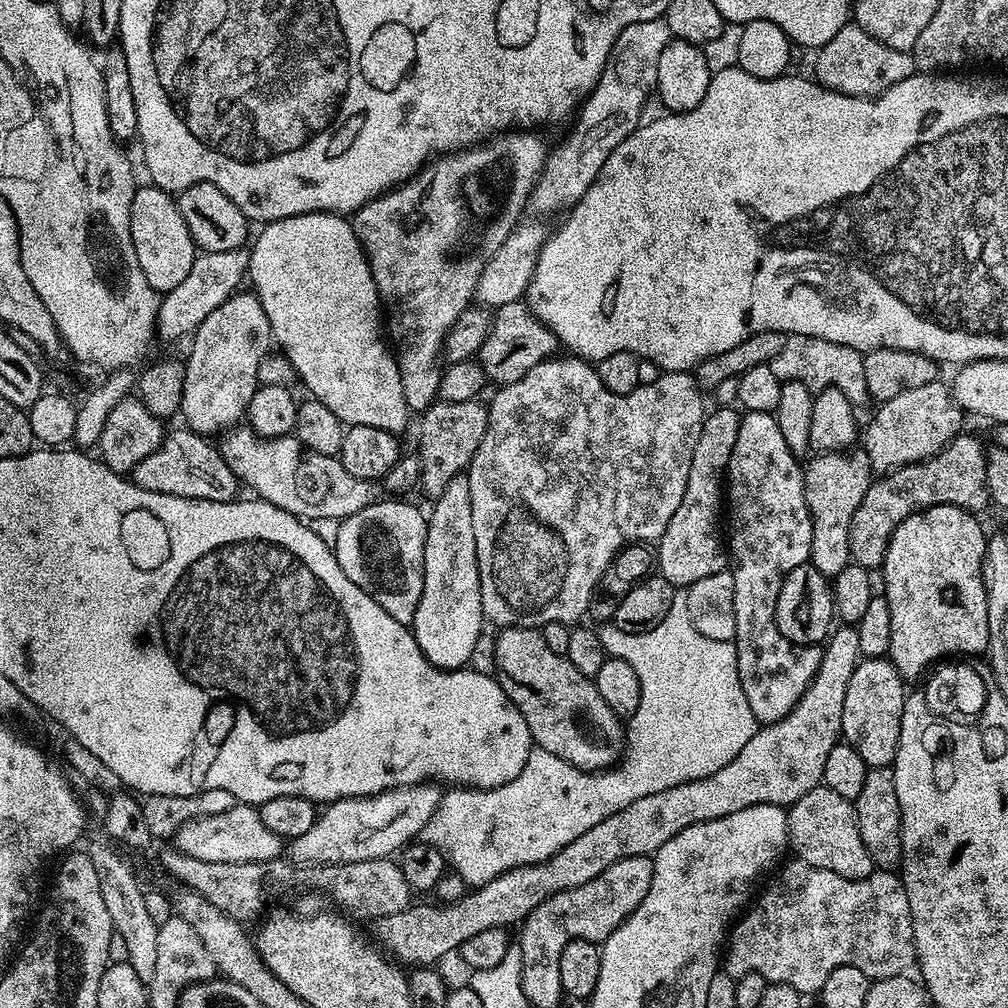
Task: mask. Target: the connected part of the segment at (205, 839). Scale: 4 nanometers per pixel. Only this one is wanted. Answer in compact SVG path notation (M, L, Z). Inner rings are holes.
M237 802L233 808L222 813L199 816L186 821L174 835L175 851L198 858L202 862L223 864L258 864L272 862L280 852L282 838L262 822L259 807Z

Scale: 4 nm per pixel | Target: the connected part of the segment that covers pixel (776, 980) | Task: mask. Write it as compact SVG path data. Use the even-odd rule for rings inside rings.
M797 858L790 860L781 870L780 877L769 886L768 892L762 893L760 897L757 895L756 905L754 900L751 907L735 921L726 940L723 971L733 977L757 972L773 984L794 986L794 990L802 994L816 994L822 982L826 982L830 970L838 966L858 966L858 970L862 970L862 974L873 981L905 975L909 971L908 967L916 964L910 898L906 898L904 881L895 871L875 870L861 880L851 880L830 870L810 866Z

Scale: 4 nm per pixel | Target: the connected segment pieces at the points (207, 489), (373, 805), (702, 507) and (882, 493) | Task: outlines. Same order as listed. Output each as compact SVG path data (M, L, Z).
M187 426L179 427L173 432L171 429L165 435L160 448L154 450L150 458L142 458L142 462L138 462L138 466L130 473L132 483L137 484L142 490L181 496L187 500L230 502L237 499L236 475L232 473L230 466L226 466L217 445Z
M435 783L401 784L395 788L387 788L377 796L355 796L345 800L334 800L328 808L317 815L314 826L302 834L302 838L291 841L292 856L300 864L323 866L326 864L349 864L350 862L366 862L367 860L387 860L395 857L405 846L413 843L423 833L426 822L440 805L442 792Z
M735 407L716 408L704 417L702 434L698 434L698 446L694 446L694 458L690 458L690 478L686 478L686 494L682 494L682 502L678 510L674 510L674 518L666 526L661 534L658 547L654 552L654 560L658 565L659 575L664 577L677 589L687 589L688 585L699 582L701 578L707 578L710 574L718 574L726 568L726 544L716 533L716 527L722 524L722 505L726 500L726 477L730 454L734 454L734 442L738 442L738 426L741 413Z
M961 434L953 438L951 446L938 455L931 456L920 464L907 464L906 467L896 468L892 472L873 479L870 490L866 490L866 498L858 502L858 510L854 510L854 518L850 522L851 563L869 570L879 569L884 562L888 540L898 525L912 513L923 512L935 505L957 505L971 512L979 512L978 510L985 505L988 506L990 501L986 486L986 456L985 449L983 447L980 449L976 445L974 437Z

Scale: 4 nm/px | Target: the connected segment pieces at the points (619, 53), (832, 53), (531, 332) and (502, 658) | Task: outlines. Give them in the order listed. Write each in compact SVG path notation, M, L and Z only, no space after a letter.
M663 18L634 22L618 34L594 90L578 109L576 125L573 126L568 141L557 152L555 149L549 155L544 164L544 172L532 187L527 211L533 212L533 217L544 218L547 212L567 209L580 200L618 142L622 142L634 129L640 127L644 103L656 88L658 54L666 50L671 38L668 24Z
M849 22L838 30L830 42L826 42L815 53L815 83L831 92L847 96L863 96L875 98L881 96L890 86L902 82L906 78L917 75L918 69L911 51L903 52L894 46L886 46L878 42L866 30L862 30L855 22Z
M519 300L495 309L493 326L485 336L476 356L489 381L503 386L524 377L541 361L551 359L559 346L556 335L533 315L525 301Z
M500 628L497 633L495 671L500 675L500 685L504 687L514 706L518 706L522 718L526 718L526 726L530 726L533 745L578 766L584 772L603 772L604 769L612 768L618 760L618 717L614 710L610 710L610 706L606 706L606 698L598 694L595 683L579 673L565 655L554 654L541 629Z

